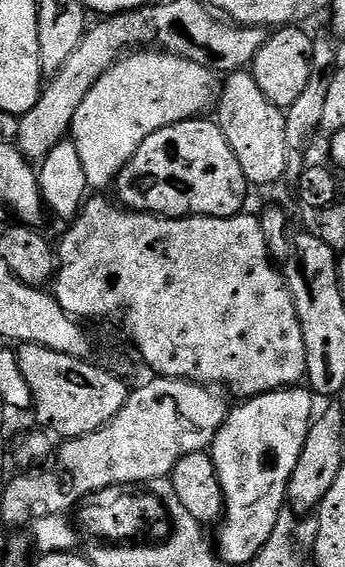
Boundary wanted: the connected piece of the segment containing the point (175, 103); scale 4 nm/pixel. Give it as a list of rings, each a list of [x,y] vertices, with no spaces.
[[[134,50],[117,60],[101,78],[88,90],[88,98],[80,102],[80,110],[76,110],[76,118],[72,118],[69,139],[74,141],[80,154],[80,162],[84,165],[84,178],[87,189],[106,190],[115,183],[126,163],[136,154],[138,147],[156,130],[164,130],[164,126],[172,126],[181,120],[193,120],[201,117],[206,107],[216,100],[215,73],[209,68],[200,66],[183,56],[165,50]]]

